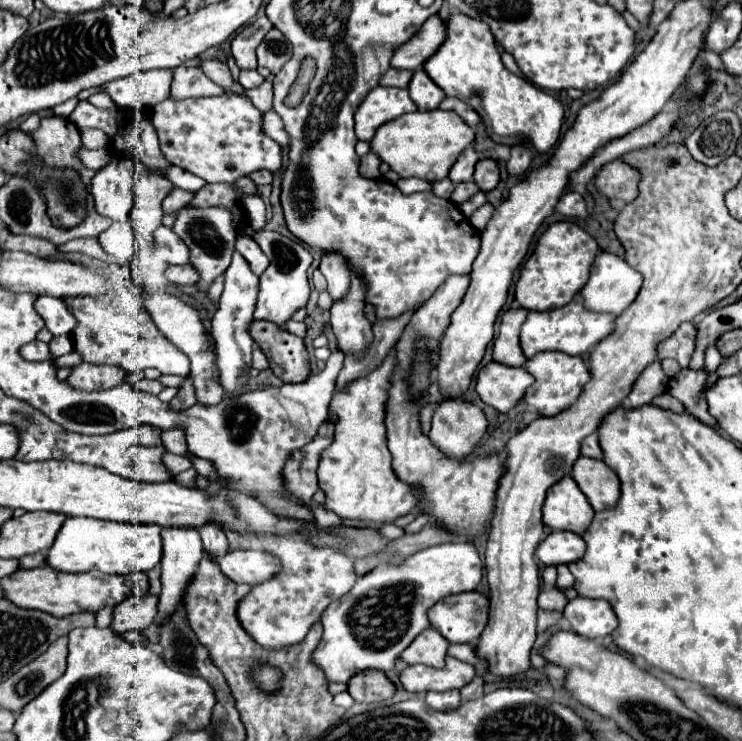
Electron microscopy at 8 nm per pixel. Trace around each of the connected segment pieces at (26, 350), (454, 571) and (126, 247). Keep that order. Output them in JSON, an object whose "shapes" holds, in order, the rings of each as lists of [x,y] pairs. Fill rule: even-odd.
{"shapes":[[[[34,339],[30,343],[26,343],[24,347],[20,347],[20,355],[26,359],[26,361],[48,361],[50,359],[50,351],[48,351],[48,345]]],[[[446,543],[446,545],[436,545],[432,549],[424,549],[416,555],[410,555],[398,565],[384,563],[370,571],[364,577],[356,579],[356,585],[352,591],[332,603],[328,611],[322,615],[322,625],[324,625],[324,635],[314,651],[314,661],[316,665],[326,673],[328,681],[340,681],[346,683],[352,675],[366,671],[366,669],[378,669],[378,671],[390,671],[394,667],[396,657],[430,625],[428,621],[428,609],[438,603],[440,599],[464,591],[474,591],[482,579],[482,561],[478,557],[478,551],[472,543]]],[[[128,221],[112,223],[106,231],[98,235],[98,241],[100,241],[100,247],[116,259],[130,261],[134,255],[134,235]]]]}

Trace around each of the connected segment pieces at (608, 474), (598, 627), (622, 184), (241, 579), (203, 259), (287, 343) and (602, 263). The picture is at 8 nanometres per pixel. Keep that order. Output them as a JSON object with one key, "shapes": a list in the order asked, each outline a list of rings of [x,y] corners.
{"shapes":[[[[580,457],[572,467],[572,477],[594,511],[604,511],[618,503],[620,481],[604,461]]],[[[576,597],[564,607],[564,617],[578,635],[588,639],[602,639],[616,627],[616,615],[604,599]]],[[[616,159],[604,165],[596,175],[596,191],[606,199],[620,199],[630,203],[638,195],[640,173],[634,167],[628,167],[622,159]]],[[[236,549],[226,553],[218,559],[220,571],[234,583],[246,585],[260,585],[262,581],[270,579],[278,569],[280,563],[272,559],[266,551],[252,551],[252,549]]],[[[184,207],[178,211],[178,219],[172,231],[176,231],[176,235],[180,235],[190,249],[190,265],[196,267],[200,275],[200,281],[196,283],[198,291],[208,293],[212,283],[220,275],[224,275],[224,271],[228,269],[232,261],[232,253],[236,251],[234,243],[238,235],[236,235],[236,229],[232,227],[230,211],[224,211],[222,207],[212,207],[212,209],[186,209]]],[[[250,323],[250,337],[270,361],[270,369],[284,383],[304,383],[310,377],[310,355],[300,337],[274,323]]],[[[600,253],[592,265],[590,281],[582,297],[590,311],[620,315],[638,295],[642,287],[642,273],[632,269],[614,253]]]]}

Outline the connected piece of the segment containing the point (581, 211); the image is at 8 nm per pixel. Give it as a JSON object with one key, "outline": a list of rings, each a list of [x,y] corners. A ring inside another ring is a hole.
{"outline":[[[568,191],[566,195],[562,195],[562,199],[556,205],[556,211],[560,215],[564,215],[566,219],[576,219],[576,217],[586,217],[588,215],[588,205],[586,199],[582,197],[582,193],[578,191]]]}

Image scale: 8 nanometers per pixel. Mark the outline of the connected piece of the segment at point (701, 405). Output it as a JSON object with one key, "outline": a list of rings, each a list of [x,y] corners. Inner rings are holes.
{"outline":[[[712,345],[706,351],[706,363],[700,371],[682,369],[678,375],[674,375],[668,381],[668,393],[674,395],[678,401],[682,401],[688,413],[692,413],[694,417],[698,417],[702,423],[706,423],[710,427],[716,427],[716,419],[708,413],[704,389],[706,389],[706,383],[708,383],[708,375],[716,373],[720,363],[722,363],[722,357]]]}

